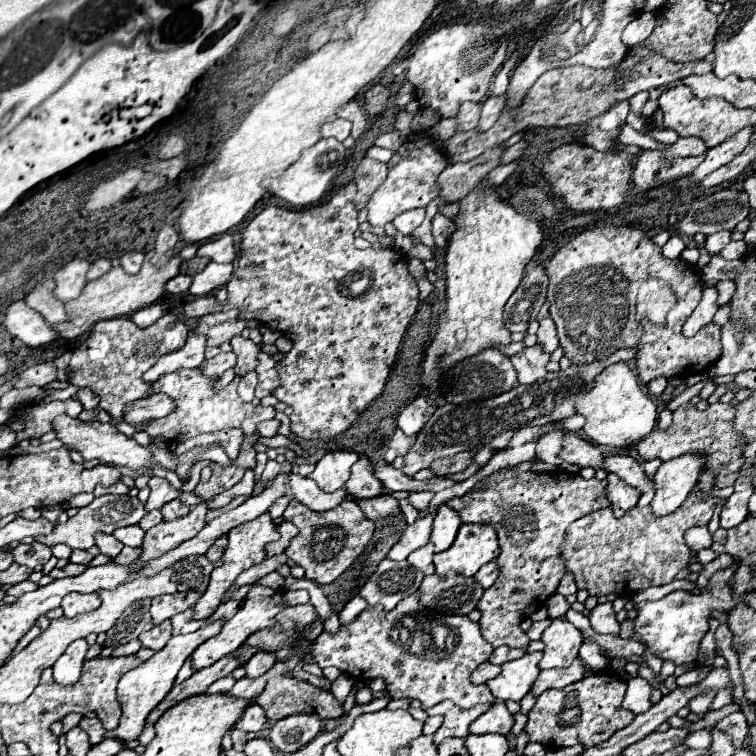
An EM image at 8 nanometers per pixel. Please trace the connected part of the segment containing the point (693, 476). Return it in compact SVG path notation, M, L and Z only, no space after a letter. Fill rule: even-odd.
M692 452L662 462L658 472L654 474L656 496L652 500L652 510L656 516L672 514L682 506L682 502L694 490L706 460L706 454Z

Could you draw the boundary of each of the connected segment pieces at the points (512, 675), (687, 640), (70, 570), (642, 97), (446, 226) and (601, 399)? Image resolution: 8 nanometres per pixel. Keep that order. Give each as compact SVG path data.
M542 652L524 654L518 660L506 662L502 666L502 672L488 682L490 692L496 700L516 700L520 702L532 688L532 682L538 678L540 668L538 662L542 658Z
M736 562L723 570L718 570L710 579L708 586L702 594L688 594L684 590L670 592L662 600L656 602L638 602L636 612L638 618L634 620L636 634L648 644L652 652L656 652L662 660L672 660L674 664L684 664L684 662L694 662L698 654L700 640L704 634L710 630L708 620L710 620L710 610L720 612L730 612L734 608L734 598L732 589L728 582L736 571Z
M69 562L64 568L58 570L57 568L54 568L49 575L54 579L61 579L64 577L72 577L77 576L85 571L87 566L80 565L80 564L74 564Z
M642 91L634 95L632 98L629 100L630 108L633 112L641 115L642 117L642 107L646 103L646 101L649 98L649 92L648 91Z
M436 214L434 220L432 220L432 236L436 240L436 246L438 248L446 248L448 244L448 232L454 228L454 222L448 220L444 214Z
M618 362L604 368L602 374L596 378L596 386L576 402L576 412L586 416L586 424L582 430L592 440L614 448L622 448L624 444L634 444L646 438L658 422L656 402L644 390L634 368L628 362Z

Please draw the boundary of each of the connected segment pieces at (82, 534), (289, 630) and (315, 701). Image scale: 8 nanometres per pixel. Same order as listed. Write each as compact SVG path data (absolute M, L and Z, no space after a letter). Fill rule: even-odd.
M106 494L106 496L100 496L100 498L94 498L88 506L80 508L76 516L72 516L66 524L56 524L52 534L48 536L40 536L36 538L38 542L46 544L46 546L52 546L52 544L66 544L70 548L80 548L80 550L88 550L94 546L94 536L98 532L102 534L112 534L118 526L132 526L132 524L138 524L144 516L148 514L146 510L146 502L140 502L138 498L132 498L128 494L122 494L122 496L116 496L116 494Z
M306 602L306 604L298 604L298 606L288 606L284 608L280 614L278 614L278 624L272 626L272 628L266 628L266 630L258 630L256 634L252 634L248 640L246 640L246 646L252 646L256 648L258 652L260 650L268 650L272 654L276 654L276 660L278 662L284 662L288 656L296 654L296 652L304 652L302 654L302 662L312 662L312 642L308 642L308 638L304 638L304 630L318 618L318 612L316 608Z
M274 676L268 680L264 692L256 698L268 720L280 720L292 714L318 714L322 720L340 718L342 706L330 690L316 688L304 680L290 676Z

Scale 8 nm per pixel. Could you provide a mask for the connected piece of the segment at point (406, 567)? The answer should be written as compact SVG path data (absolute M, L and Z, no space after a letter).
M384 558L372 578L360 588L358 596L362 596L370 606L382 604L384 610L392 610L400 600L414 594L422 582L424 574L414 570L406 560L396 562Z

